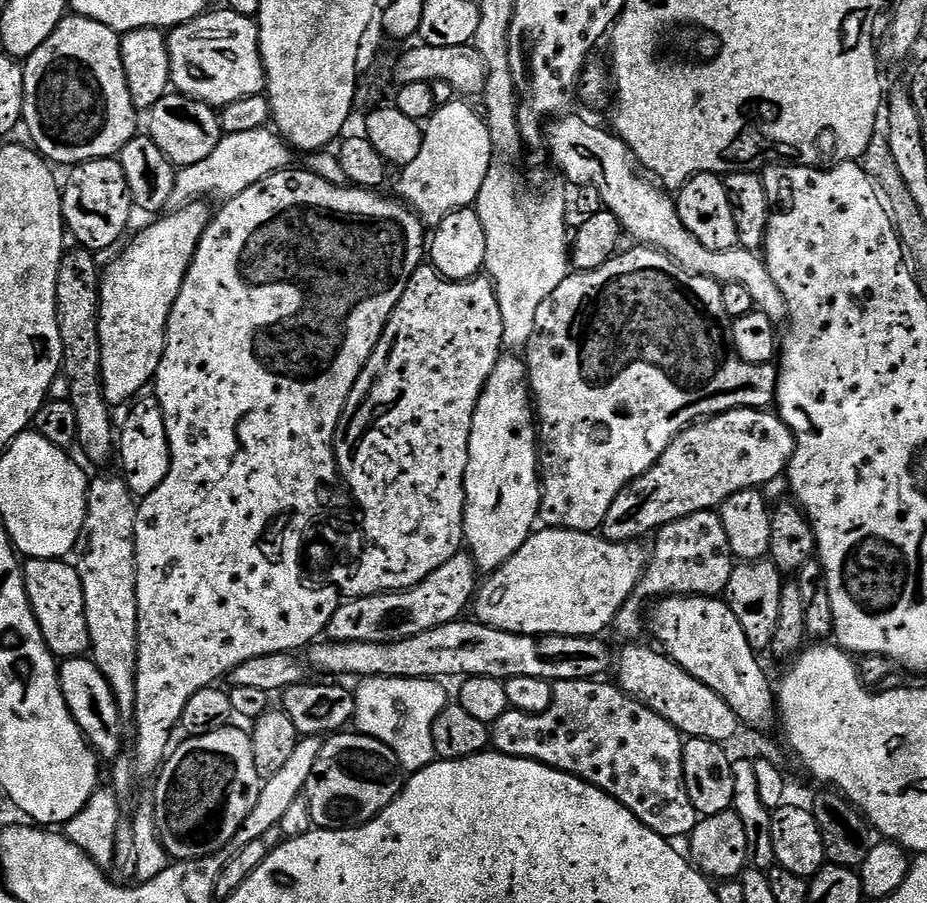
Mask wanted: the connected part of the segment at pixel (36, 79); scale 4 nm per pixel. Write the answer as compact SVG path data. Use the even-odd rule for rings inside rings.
M65 15L54 34L34 50L24 66L24 115L23 127L28 127L27 139L45 160L53 165L75 166L91 160L119 157L120 151L137 135L138 109L130 98L130 86L126 86L126 70L120 53L121 33L102 26L85 16Z

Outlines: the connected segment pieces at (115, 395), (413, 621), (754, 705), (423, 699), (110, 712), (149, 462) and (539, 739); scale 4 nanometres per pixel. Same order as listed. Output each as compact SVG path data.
M204 202L186 204L172 210L176 212L169 211L153 219L156 221L142 229L132 241L129 239L128 249L109 268L103 269L100 281L100 373L109 405L127 405L143 393L140 391L147 384L149 387L155 381L164 343L168 341L170 310L178 298L178 290L182 290L198 242L208 229L210 211L206 205Z
M460 551L450 558L434 574L430 574L418 586L407 588L401 592L383 592L380 596L367 596L357 600L345 599L334 618L330 618L326 633L329 641L342 642L374 642L389 644L402 642L406 638L414 638L414 634L422 634L434 630L451 620L459 620L465 615L464 607L473 603L478 591L478 569L467 551Z
M666 596L647 609L646 628L678 667L725 700L741 725L749 724L760 732L777 727L778 696L774 684L768 681L756 657L757 649L746 642L746 633L727 602L714 596Z
M392 676L363 677L356 686L353 727L364 736L382 741L394 750L405 773L420 772L437 759L434 750L435 718L449 704L450 696L437 679L398 679Z
M68 658L59 665L60 689L66 698L66 706L74 718L74 722L82 730L82 734L96 751L97 757L111 762L120 755L120 711L114 702L114 690L110 690L110 682L102 678L102 670L90 658Z
M154 398L144 399L137 399L127 409L128 417L125 418L124 425L119 425L118 428L118 460L120 456L120 464L124 467L122 475L128 483L128 489L137 498L149 496L151 492L158 490L158 486L162 486L162 478L166 478L172 461L164 412Z
M599 679L594 680L558 680L552 685L552 701L550 706L542 714L535 716L529 712L518 712L515 710L506 711L500 718L496 720L490 728L490 744L495 751L501 756L517 756L523 760L536 760L540 764L545 764L551 768L556 768L560 772L569 772L572 776L577 776L579 780L586 781L587 784L593 784L595 788L600 788L608 796L612 796L622 806L626 806L626 810L630 810L639 818L645 826L650 830L654 830L658 835L665 838L676 838L672 836L691 837L698 823L698 813L694 805L690 802L688 791L684 785L684 767L682 766L682 758L684 757L684 740L681 732L675 728L664 717L654 714L654 710L650 710L642 702L635 700L633 696L628 695L623 688L612 684L600 684Z

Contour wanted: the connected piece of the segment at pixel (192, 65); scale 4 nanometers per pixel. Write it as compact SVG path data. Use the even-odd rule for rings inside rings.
M227 6L221 8L221 12L209 10L204 15L167 33L170 74L172 75L171 87L179 95L193 96L196 100L217 110L226 107L230 102L261 95L266 88L264 63L260 57L259 23L251 16L238 14L233 8Z

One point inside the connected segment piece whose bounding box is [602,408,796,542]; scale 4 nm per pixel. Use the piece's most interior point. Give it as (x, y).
(720, 455)

